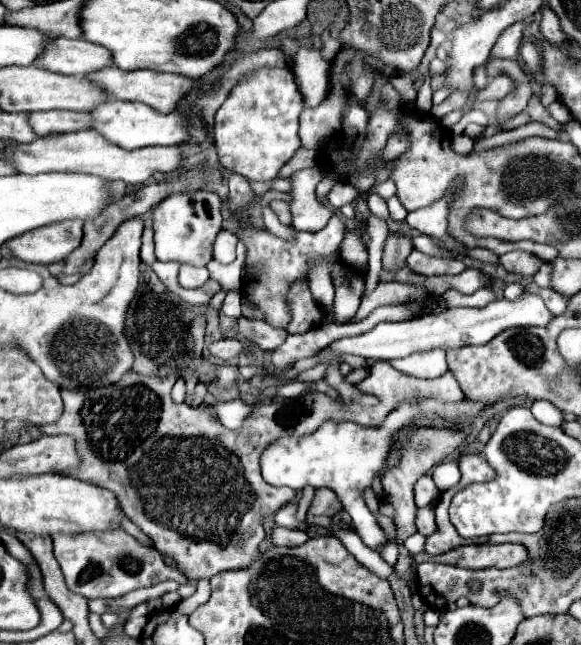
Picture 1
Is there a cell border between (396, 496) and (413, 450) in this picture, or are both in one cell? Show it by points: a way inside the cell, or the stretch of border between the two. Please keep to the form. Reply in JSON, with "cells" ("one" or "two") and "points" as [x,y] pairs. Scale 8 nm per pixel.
{"cells":"one","points":[[408,474]]}

